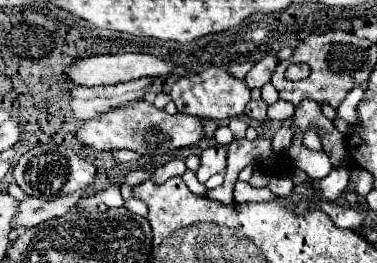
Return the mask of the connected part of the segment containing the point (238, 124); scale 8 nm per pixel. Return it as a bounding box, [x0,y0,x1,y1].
[228,118,248,140]

